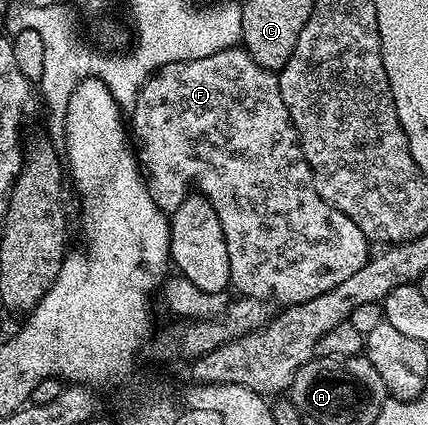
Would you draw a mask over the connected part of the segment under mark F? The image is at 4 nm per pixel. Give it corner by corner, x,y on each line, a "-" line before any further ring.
241,47
225,49
216,51
216,55
208,55
208,59
192,59
180,63
168,63
164,67
160,67
143,83
137,99
129,110
128,125
132,130
132,137
136,145
136,140
138,140
140,164
146,178
146,186
150,189
150,198
161,209
173,211
176,207
180,207
182,200
193,189
207,197
212,203
212,207
220,219
220,227
224,227
224,243
228,247
228,263
230,264
230,285
232,289
235,289
235,294
273,303
275,306
278,304
278,307
299,305
336,287
336,283
344,283
344,279
348,279
348,275
356,275
356,271
360,271
360,267
364,267
372,249
371,242
366,240
364,231
360,231
360,227
356,227
356,223
352,223
352,219
348,219
348,215
336,211
336,207
324,203
324,199
320,199
320,195
316,195
314,176
302,150
302,145
298,142
298,133
288,115
288,107
284,107
278,78
271,70
260,67
260,63
253,61
246,54
245,49

